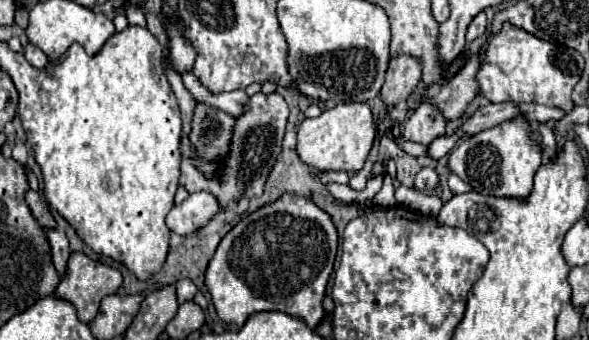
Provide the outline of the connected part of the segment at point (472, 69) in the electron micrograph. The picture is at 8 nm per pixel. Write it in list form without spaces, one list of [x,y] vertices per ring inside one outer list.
[[[478,52],[448,84],[444,84],[440,88],[440,92],[434,98],[430,98],[430,102],[442,112],[446,122],[460,118],[464,114],[466,106],[470,104],[470,100],[478,94],[476,72],[482,64],[482,58],[484,58],[484,54]]]

